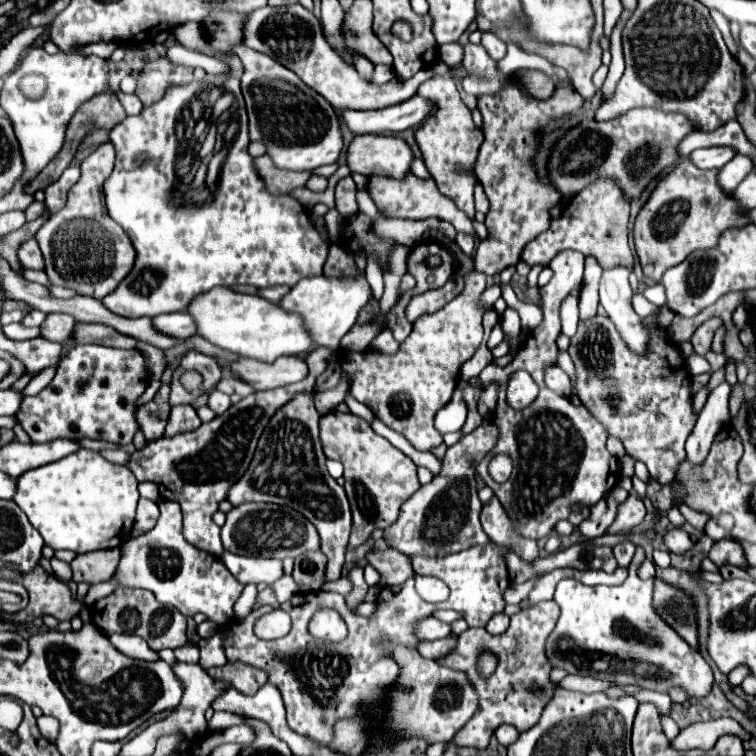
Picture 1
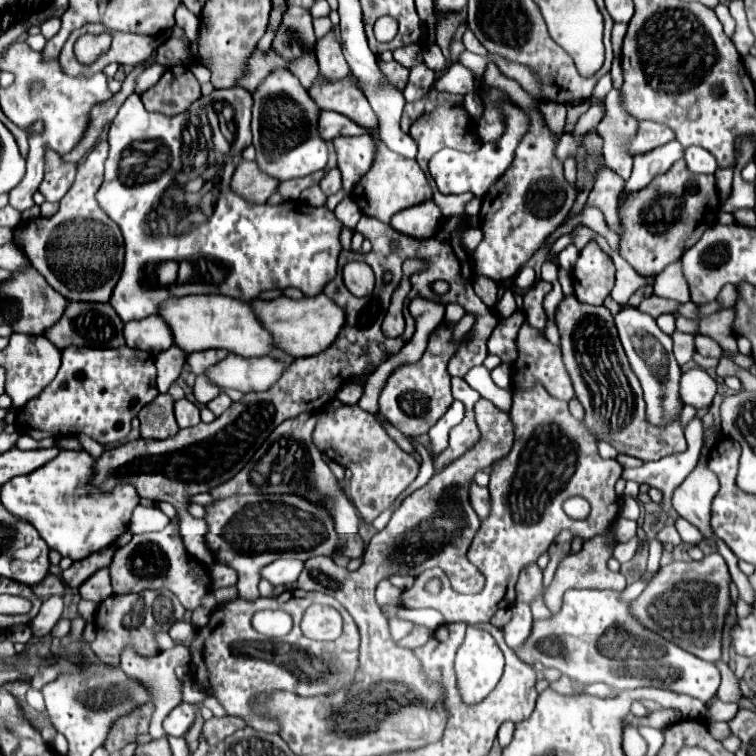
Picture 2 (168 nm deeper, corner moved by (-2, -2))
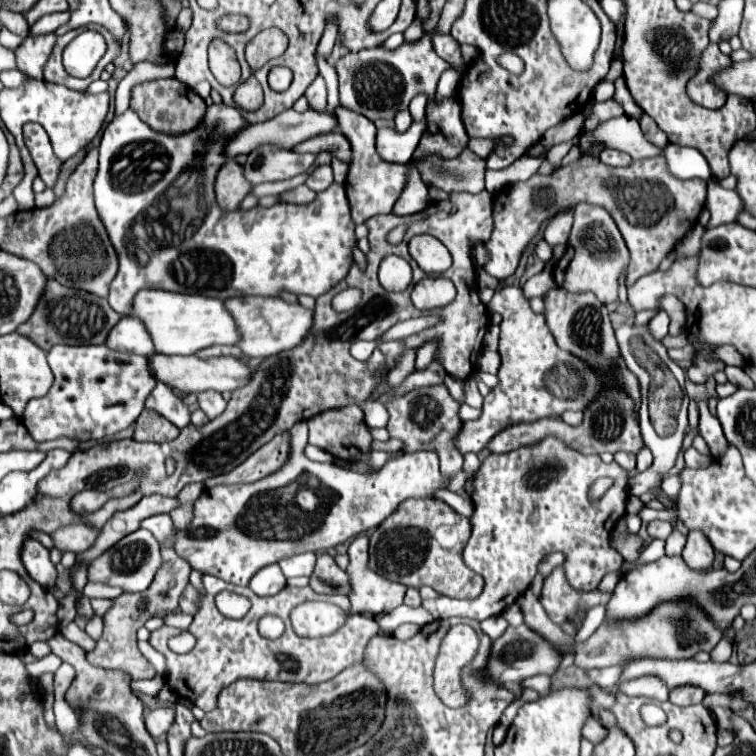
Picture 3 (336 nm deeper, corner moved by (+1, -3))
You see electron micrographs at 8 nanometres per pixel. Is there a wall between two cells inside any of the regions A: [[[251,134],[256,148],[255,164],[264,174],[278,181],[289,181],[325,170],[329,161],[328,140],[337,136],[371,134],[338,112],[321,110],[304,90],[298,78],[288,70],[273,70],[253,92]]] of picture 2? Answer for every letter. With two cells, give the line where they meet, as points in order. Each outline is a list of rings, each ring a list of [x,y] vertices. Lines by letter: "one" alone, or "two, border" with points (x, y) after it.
A: two, border (321, 110), (317, 116), (317, 131), (325, 141)

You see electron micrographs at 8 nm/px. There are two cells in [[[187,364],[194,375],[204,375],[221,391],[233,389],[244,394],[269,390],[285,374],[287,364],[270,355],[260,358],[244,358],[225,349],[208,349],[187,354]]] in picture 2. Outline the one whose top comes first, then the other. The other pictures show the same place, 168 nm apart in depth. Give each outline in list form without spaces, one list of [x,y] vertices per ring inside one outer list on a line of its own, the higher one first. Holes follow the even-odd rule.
[[[208,349],[200,352],[187,354],[187,364],[194,375],[203,375],[204,370],[221,362],[229,352],[225,349]]]
[[[229,353],[216,362],[203,375],[221,391],[233,389],[244,394],[269,390],[285,374],[287,364],[270,355],[260,358],[244,358]]]

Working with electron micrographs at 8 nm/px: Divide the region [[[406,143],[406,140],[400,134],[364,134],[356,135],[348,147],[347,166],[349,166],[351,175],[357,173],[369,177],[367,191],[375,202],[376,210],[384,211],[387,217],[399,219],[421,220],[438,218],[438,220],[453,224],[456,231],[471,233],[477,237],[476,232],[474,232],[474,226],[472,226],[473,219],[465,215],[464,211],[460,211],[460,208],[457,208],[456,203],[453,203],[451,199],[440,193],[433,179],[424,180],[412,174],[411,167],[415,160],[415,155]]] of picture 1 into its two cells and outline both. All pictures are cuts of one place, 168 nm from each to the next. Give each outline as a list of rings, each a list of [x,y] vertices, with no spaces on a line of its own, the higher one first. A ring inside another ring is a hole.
[[[400,134],[356,135],[347,151],[352,174],[377,175],[401,180],[411,172],[415,155]]]
[[[410,172],[401,180],[373,175],[369,177],[367,184],[367,191],[375,202],[376,210],[384,211],[387,217],[415,220],[438,218],[438,220],[453,224],[456,231],[471,233],[477,237],[474,226],[472,226],[473,219],[465,215],[464,211],[460,211],[451,199],[440,193],[433,179],[424,180]]]

